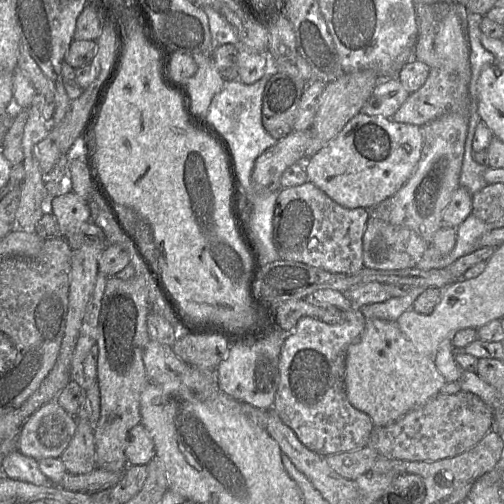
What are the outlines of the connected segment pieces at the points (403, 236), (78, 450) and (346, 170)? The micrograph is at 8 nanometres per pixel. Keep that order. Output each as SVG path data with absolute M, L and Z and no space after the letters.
M370 216L363 234L364 267L375 270L415 268L429 245L408 228Z
M77 419L75 434L60 457L68 474L86 474L96 467L96 449L93 426Z
M360 112L325 147L305 160L304 169L308 181L340 206L369 209L407 182L420 159L422 146L421 127Z

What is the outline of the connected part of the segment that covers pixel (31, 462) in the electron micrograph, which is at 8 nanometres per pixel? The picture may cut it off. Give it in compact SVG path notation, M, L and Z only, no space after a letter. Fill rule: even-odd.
M18 449L9 453L1 463L2 474L7 478L46 486L49 479L41 472L38 461L22 454Z

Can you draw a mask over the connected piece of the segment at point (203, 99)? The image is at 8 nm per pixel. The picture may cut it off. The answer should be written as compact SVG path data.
M209 54L192 55L197 64L196 74L187 82L192 97L192 108L196 113L207 115L212 100L226 84L216 69Z

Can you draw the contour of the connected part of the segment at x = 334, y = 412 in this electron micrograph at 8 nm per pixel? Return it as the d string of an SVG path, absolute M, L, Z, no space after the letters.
M353 307L345 312L345 318L338 324L328 324L313 317L302 317L295 329L286 335L279 359L280 382L275 395L273 409L285 425L290 427L298 439L310 450L327 456L349 452L368 446L374 427L371 418L356 409L347 399L344 374L348 347L359 340L366 325L360 309Z

